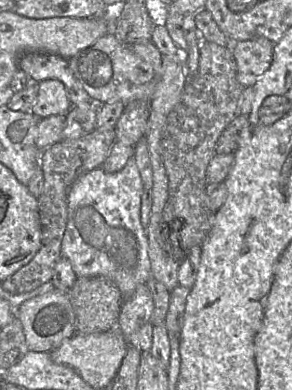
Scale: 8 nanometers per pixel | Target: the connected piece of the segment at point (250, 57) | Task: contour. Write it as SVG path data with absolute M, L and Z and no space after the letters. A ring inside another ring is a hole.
M264 37L232 43L237 65L237 80L244 87L252 87L270 68L274 45Z

